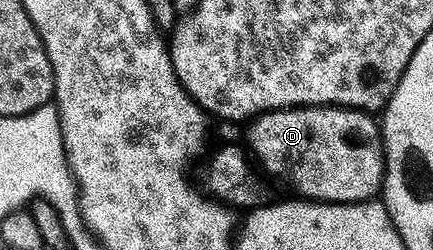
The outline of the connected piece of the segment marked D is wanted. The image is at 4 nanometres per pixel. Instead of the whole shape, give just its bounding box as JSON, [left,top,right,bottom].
[248,107,385,203]

